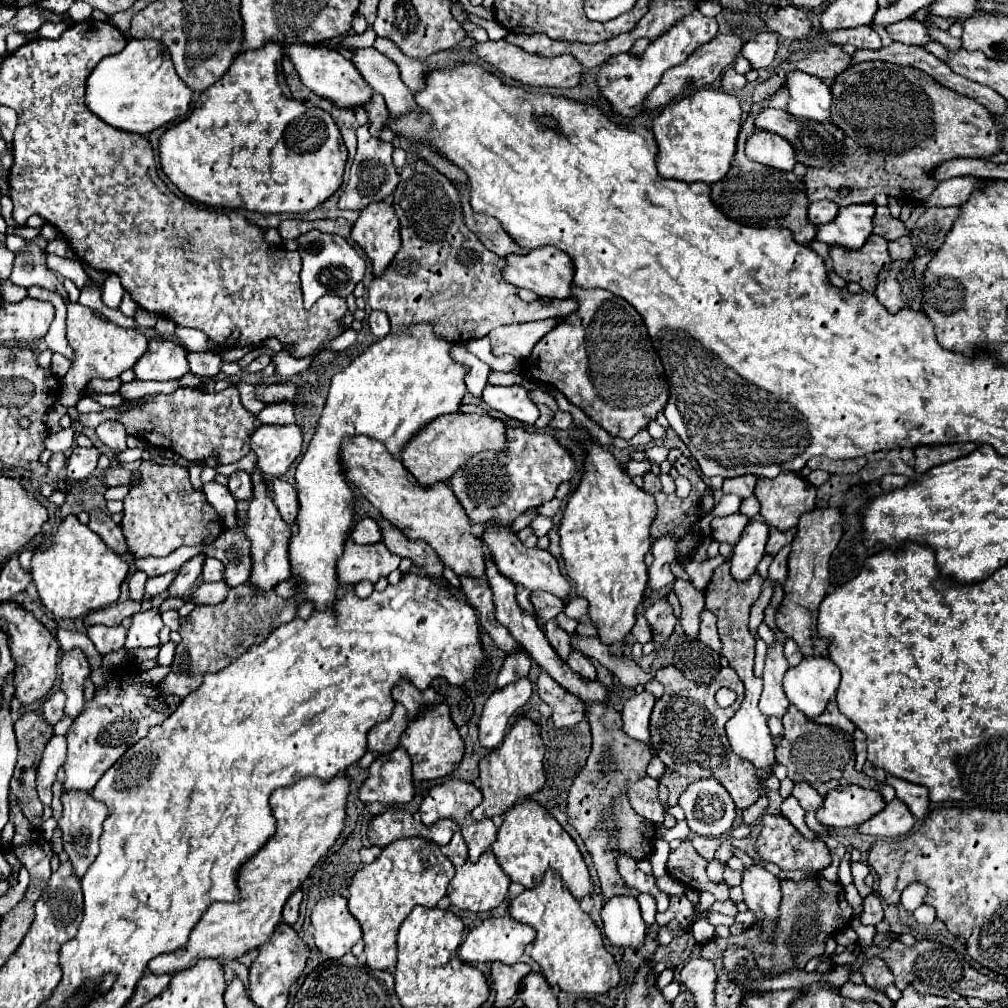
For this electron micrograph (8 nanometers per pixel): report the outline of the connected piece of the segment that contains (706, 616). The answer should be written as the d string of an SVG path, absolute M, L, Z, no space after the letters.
M702 611L700 615L700 633L698 633L698 641L702 641L704 645L708 645L710 649L714 649L716 653L722 651L722 641L718 637L718 629L716 629L716 621L712 611Z

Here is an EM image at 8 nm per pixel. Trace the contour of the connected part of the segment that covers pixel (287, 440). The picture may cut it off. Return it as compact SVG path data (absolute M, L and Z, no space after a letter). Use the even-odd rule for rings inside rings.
M260 425L250 437L250 447L258 457L258 467L262 469L262 473L280 477L290 469L290 465L302 451L302 433L298 425Z

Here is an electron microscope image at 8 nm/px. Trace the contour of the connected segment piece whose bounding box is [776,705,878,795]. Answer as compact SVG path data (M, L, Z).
M794 705L788 707L788 711L782 717L784 735L776 745L776 761L788 767L788 777L798 783L806 781L810 783L820 795L826 795L830 789L836 789L840 785L862 785L866 789L874 789L878 783L864 773L858 773L854 769L854 745L852 735L844 733L842 729L820 725L806 715L802 715Z

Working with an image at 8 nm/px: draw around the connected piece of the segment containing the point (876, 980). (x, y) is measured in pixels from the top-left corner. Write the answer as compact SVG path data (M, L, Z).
M870 959L866 967L862 967L862 973L864 973L866 983L874 991L886 993L886 987L894 985L894 973L888 969L888 965L882 959Z

